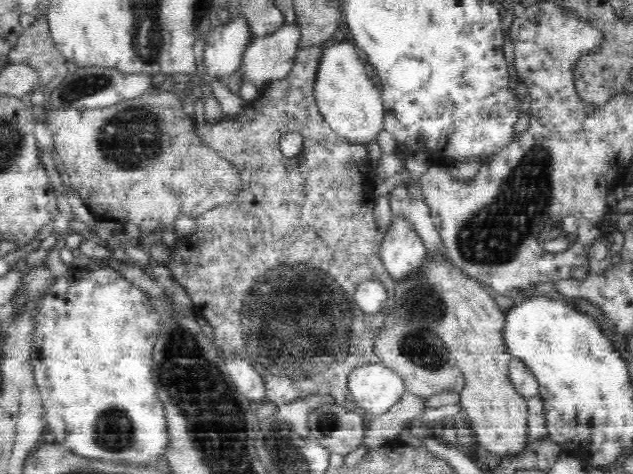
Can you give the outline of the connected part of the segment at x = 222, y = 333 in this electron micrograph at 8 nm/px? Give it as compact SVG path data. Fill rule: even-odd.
M326 41L325 43L321 42L321 44L305 44L305 46L300 46L295 57L295 64L289 74L266 81L266 84L259 89L258 96L241 106L241 112L237 112L233 116L224 116L221 121L215 122L215 124L207 122L201 128L197 128L196 133L204 140L205 144L215 149L221 156L227 157L237 167L244 186L242 192L232 201L220 204L220 206L212 208L197 218L198 228L195 232L192 232L191 236L177 239L172 249L171 260L168 263L168 269L172 272L175 280L183 288L187 289L195 313L207 320L212 326L216 346L217 344L221 344L223 346L223 352L231 352L231 358L237 358L239 356L239 358L255 360L251 364L263 374L267 387L265 398L269 400L269 403L273 402L273 404L277 405L287 404L294 400L317 394L331 396L333 402L338 405L343 405L349 400L350 390L347 376L349 376L349 372L353 368L363 366L363 364L369 362L367 356L370 356L369 344L373 340L375 326L377 324L383 324L381 312L377 312L377 314L365 314L356 305L354 294L357 285L361 284L364 280L373 278L380 280L385 286L391 284L391 279L389 280L389 275L386 274L385 267L382 266L379 253L381 243L384 242L386 234L379 230L376 223L374 206L377 195L373 190L373 176L376 171L370 165L366 146L353 147L335 133L331 125L321 114L320 108L316 103L316 98L314 97L317 73L320 70L324 52L329 45ZM289 133L299 133L303 137L303 148L295 156L285 156L281 150L282 136ZM321 318L323 320L327 318L331 322L317 324Z

